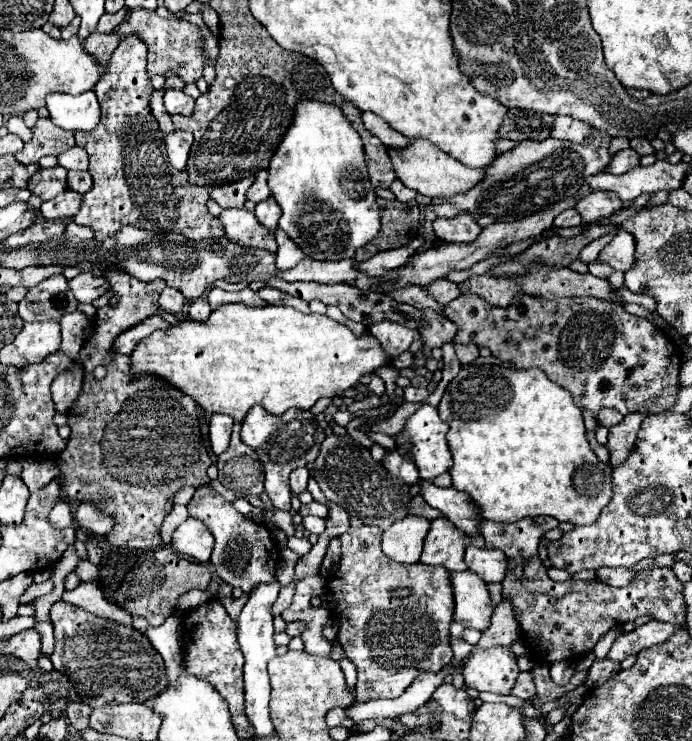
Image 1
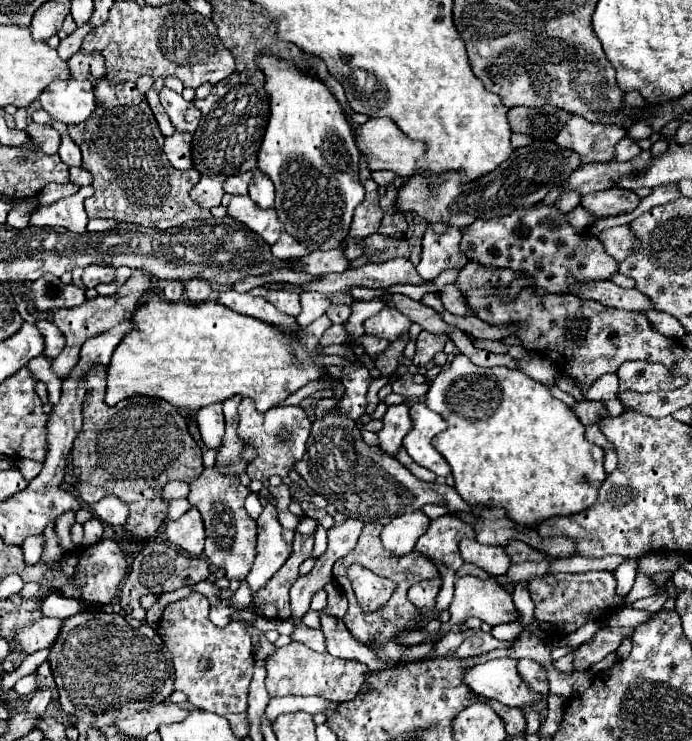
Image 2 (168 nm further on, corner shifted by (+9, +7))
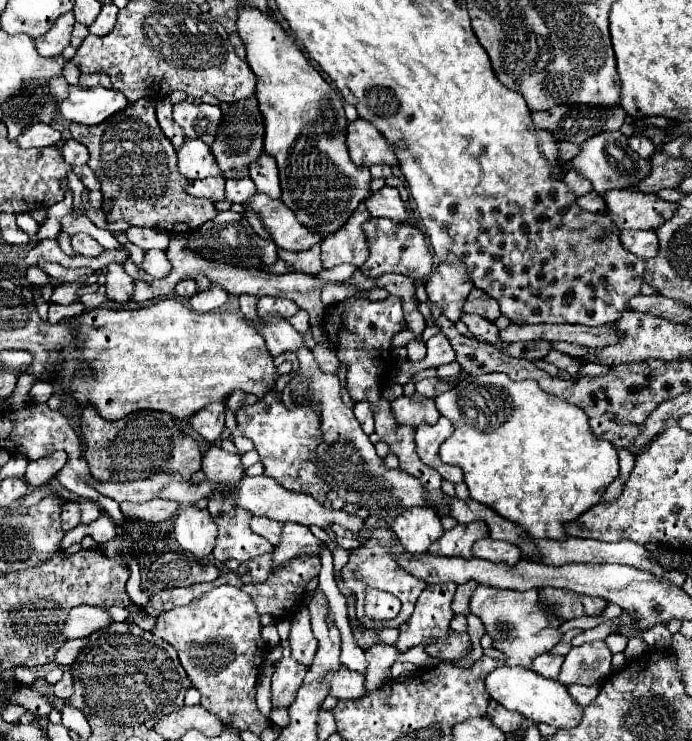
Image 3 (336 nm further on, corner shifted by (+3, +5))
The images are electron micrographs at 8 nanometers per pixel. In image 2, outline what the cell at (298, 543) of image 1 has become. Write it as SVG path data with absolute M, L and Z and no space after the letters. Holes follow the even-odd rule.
M303 517L295 529L295 533L301 533L301 535L313 535L317 529L317 521L311 519L311 517Z

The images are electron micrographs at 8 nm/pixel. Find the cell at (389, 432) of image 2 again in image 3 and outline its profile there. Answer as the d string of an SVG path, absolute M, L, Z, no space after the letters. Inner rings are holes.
M413 393L411 397L399 397L393 401L393 413L397 417L397 423L401 425L411 425L411 427L417 427L425 421L429 423L435 423L441 415L435 407L435 401L431 397L425 397L425 395L419 395L419 393Z

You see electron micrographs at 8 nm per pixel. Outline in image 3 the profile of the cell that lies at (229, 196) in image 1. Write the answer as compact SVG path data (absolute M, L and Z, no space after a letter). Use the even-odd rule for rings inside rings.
M207 177L207 179L195 179L187 181L185 191L193 197L205 197L211 201L219 201L225 195L225 179L223 177Z

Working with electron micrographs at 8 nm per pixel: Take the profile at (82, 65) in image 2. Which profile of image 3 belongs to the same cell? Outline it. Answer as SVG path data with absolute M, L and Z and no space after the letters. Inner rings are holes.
M81 75L79 85L81 85L83 89L93 89L93 87L97 87L97 85L101 85L101 87L111 87L111 81L109 81L107 75Z

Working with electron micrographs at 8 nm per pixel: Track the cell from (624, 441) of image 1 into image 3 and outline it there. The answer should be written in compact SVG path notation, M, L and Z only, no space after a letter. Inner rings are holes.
M585 363L579 371L579 375L587 375L587 377L597 377L597 375L605 375L605 371L609 371L607 365L599 365L599 363Z

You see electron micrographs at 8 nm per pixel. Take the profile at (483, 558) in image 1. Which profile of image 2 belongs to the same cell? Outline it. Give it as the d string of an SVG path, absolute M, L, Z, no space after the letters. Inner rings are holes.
M463 539L459 543L459 551L461 551L461 557L465 563L473 563L473 565L481 567L491 577L503 575L511 565L511 559L503 547L481 545L475 539Z

